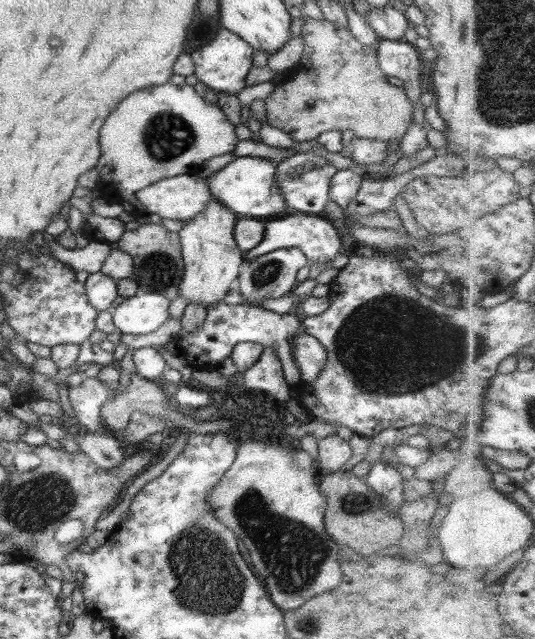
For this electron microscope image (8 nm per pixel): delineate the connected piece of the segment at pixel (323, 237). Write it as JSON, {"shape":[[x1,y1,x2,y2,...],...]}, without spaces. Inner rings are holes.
{"shape":[[296,212,288,216,273,220,264,220,263,240,253,248,244,253,244,260,247,263,253,258,259,258,263,254,269,254,273,250,280,248,295,247,301,249,301,252,308,258,308,262,317,262,317,264,327,264,339,254,341,250,341,238,338,230,323,215,313,215,311,213]]}

